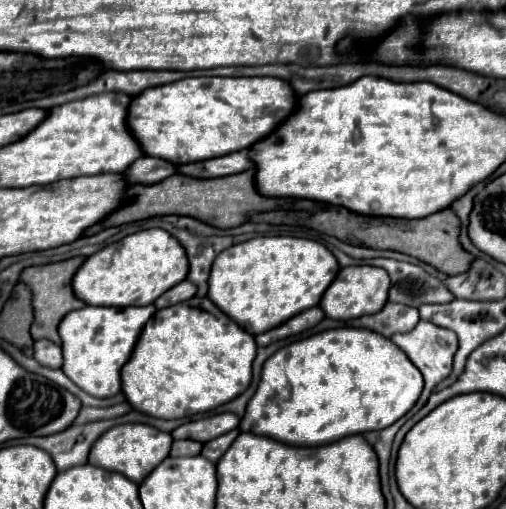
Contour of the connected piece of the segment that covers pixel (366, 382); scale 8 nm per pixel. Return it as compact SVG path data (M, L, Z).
M330 329L278 349L262 369L260 385L246 407L240 431L264 435L286 445L312 447L338 441L348 435L380 431L406 415L423 390L424 380L410 359L386 337L368 329Z

